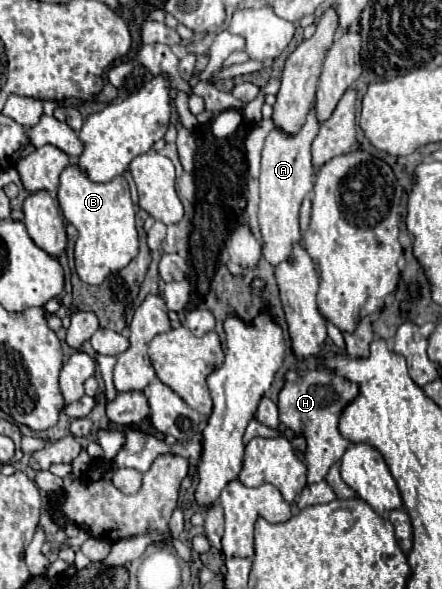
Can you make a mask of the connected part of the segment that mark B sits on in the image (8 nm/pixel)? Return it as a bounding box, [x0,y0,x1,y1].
[57,164,139,284]

